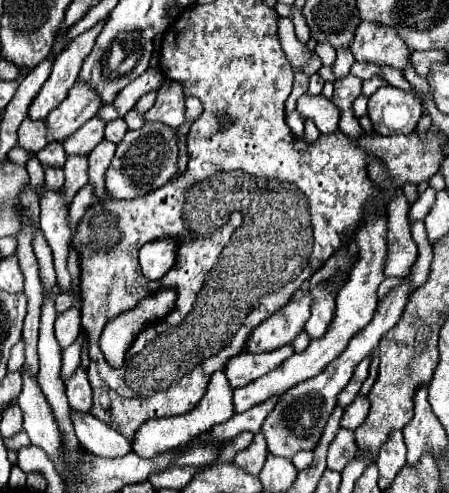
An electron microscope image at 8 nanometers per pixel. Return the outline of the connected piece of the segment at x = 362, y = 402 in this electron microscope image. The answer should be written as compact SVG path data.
M356 398L344 412L340 426L348 430L356 430L364 418L368 418L368 400L366 398Z

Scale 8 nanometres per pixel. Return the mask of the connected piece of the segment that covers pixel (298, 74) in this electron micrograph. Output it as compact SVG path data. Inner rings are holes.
M296 70L296 72L294 72L294 90L292 90L292 94L288 96L288 100L286 100L286 108L284 108L286 114L294 112L296 100L298 100L302 94L308 92L308 80L310 80L310 76L308 76L304 70Z

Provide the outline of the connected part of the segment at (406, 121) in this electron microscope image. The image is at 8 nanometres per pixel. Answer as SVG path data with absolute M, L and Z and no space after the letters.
M386 86L370 98L368 116L382 136L412 134L422 118L422 104L414 94Z

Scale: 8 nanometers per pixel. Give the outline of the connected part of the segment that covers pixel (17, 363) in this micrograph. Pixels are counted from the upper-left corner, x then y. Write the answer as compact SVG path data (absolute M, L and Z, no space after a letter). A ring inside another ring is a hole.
M18 342L12 348L12 356L10 356L10 362L8 362L8 372L20 372L22 366L24 366L24 344Z

